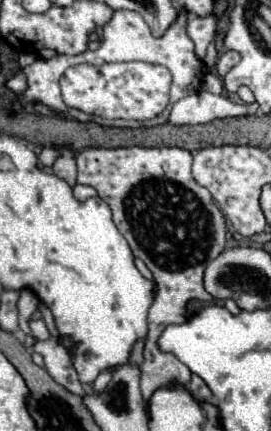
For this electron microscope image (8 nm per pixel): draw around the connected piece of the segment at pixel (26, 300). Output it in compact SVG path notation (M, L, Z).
M23 289L21 295L19 295L19 301L17 301L17 311L19 311L19 331L21 335L29 335L31 329L27 325L27 315L33 315L33 311L39 307L39 299L33 291L29 289Z

